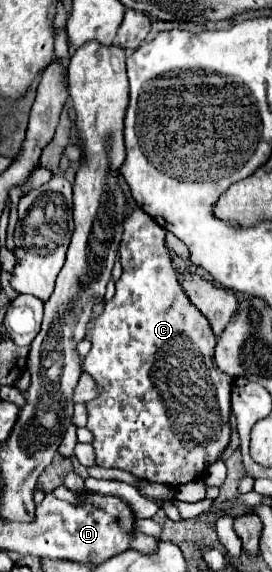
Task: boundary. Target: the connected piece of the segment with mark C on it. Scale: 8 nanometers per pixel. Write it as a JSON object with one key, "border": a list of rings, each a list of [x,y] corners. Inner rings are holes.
{"border":[[[135,209],[125,219],[119,257],[123,275],[115,283],[117,293],[105,303],[103,313],[93,321],[89,339],[93,343],[83,361],[83,369],[101,385],[101,395],[87,403],[87,429],[93,433],[95,465],[123,469],[131,475],[179,487],[201,479],[211,463],[227,449],[231,439],[231,385],[233,379],[215,365],[215,335],[209,321],[195,309],[179,285],[179,275],[171,265],[165,245],[165,229],[143,209]]]}

